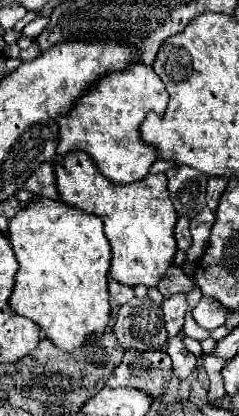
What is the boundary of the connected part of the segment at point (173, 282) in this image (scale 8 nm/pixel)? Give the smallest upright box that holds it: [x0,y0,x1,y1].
[156,266,194,298]

